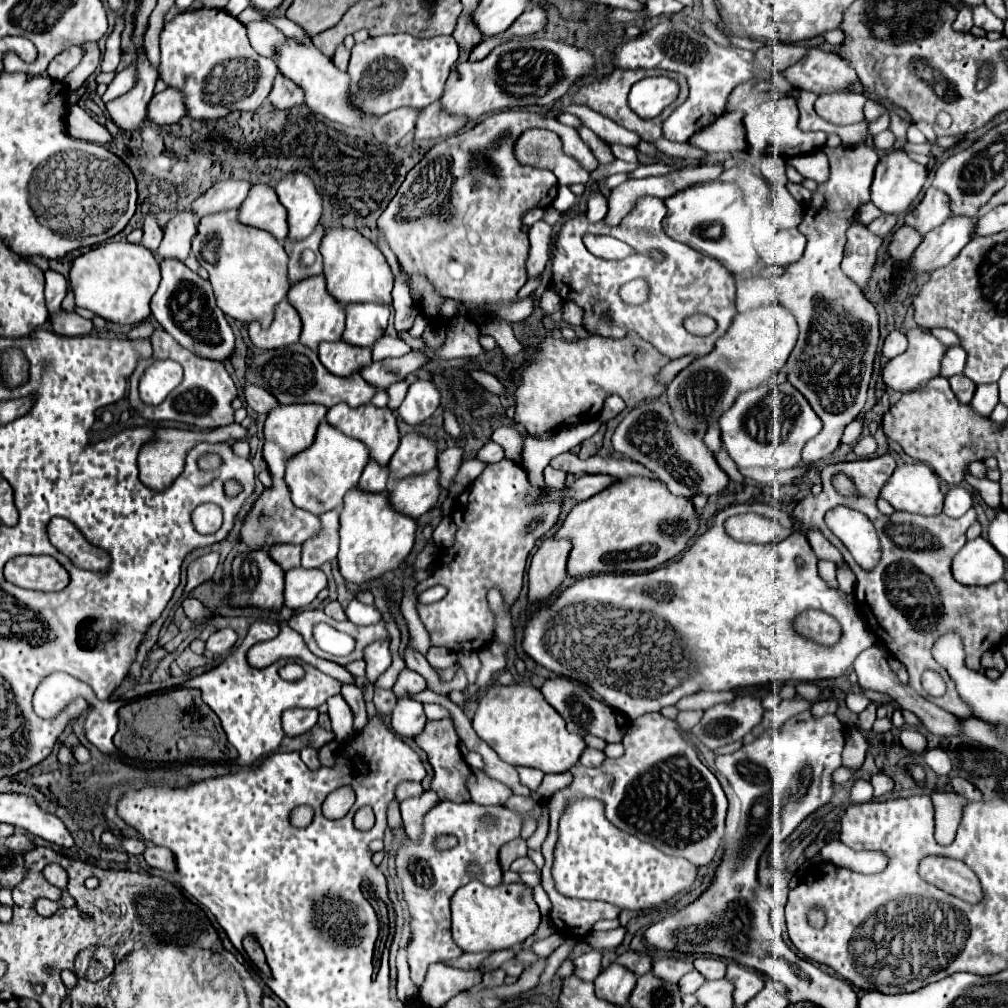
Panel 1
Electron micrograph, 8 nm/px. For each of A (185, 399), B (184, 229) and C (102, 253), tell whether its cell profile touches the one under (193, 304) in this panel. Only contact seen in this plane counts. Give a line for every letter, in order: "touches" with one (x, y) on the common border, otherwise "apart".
A: touches (189, 349)
B: touches (173, 258)
C: touches (156, 290)

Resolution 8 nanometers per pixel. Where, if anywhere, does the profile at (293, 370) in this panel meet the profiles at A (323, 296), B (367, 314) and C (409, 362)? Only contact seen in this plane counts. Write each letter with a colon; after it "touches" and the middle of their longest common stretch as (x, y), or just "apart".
A: touches (307, 346)
B: apart
C: touches (368, 382)

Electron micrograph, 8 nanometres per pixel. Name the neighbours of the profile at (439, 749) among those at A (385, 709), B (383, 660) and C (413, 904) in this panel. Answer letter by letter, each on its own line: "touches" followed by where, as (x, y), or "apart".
A: apart
B: apart
C: touches (455, 801)

